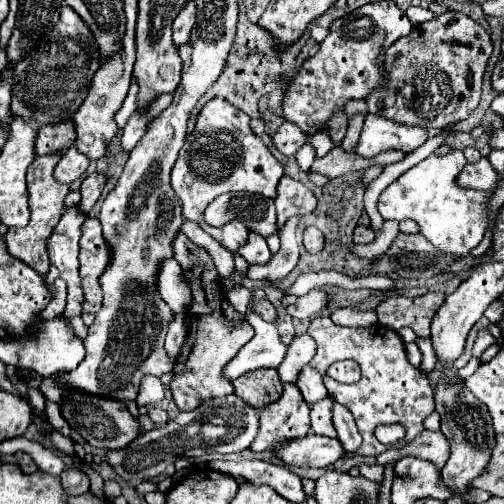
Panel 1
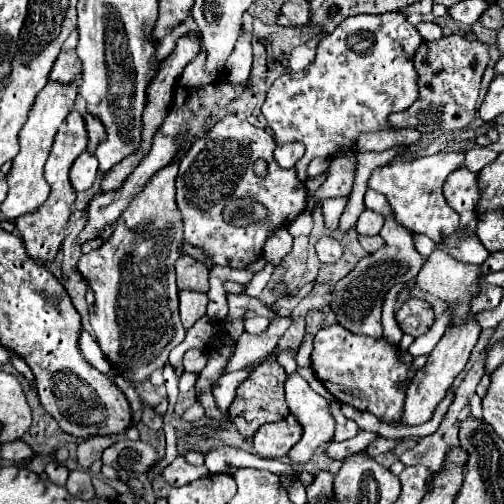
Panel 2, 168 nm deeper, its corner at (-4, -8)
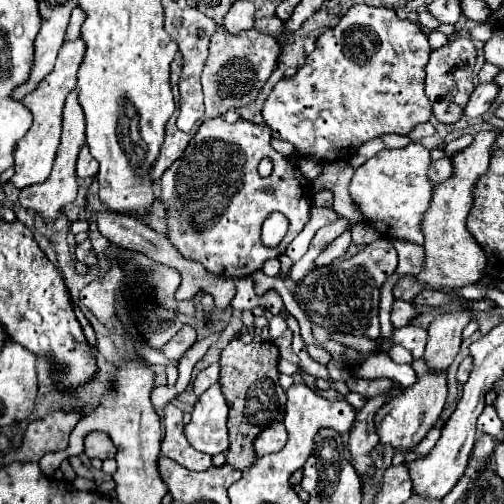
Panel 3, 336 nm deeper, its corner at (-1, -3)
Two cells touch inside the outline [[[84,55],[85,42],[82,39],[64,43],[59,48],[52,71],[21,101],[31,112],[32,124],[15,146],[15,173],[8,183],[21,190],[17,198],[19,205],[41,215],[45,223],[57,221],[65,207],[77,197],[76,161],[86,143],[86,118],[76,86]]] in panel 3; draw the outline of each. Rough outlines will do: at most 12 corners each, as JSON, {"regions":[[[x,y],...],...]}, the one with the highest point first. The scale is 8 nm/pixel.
{"regions":[[[85,42],[64,43],[21,101],[29,131],[13,152],[15,189],[49,178],[63,107],[77,89]],[[78,90],[62,111],[49,178],[18,202],[53,223],[78,192],[76,161],[86,143]]]}

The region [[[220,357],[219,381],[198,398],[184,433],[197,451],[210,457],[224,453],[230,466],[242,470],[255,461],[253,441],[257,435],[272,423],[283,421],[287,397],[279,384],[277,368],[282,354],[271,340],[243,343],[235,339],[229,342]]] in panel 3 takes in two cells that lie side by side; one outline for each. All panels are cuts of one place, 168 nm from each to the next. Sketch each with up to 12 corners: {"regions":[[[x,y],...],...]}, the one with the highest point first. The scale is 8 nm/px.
{"regions":[[[231,340],[220,354],[226,462],[246,469],[253,441],[283,421],[281,351]],[[211,385],[184,426],[189,444],[214,457],[229,450],[228,405]]]}

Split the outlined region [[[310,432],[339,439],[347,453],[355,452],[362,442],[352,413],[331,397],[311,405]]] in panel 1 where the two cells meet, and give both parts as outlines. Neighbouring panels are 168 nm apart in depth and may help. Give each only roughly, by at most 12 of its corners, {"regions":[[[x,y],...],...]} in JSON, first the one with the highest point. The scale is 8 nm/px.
{"regions":[[[328,397],[311,405],[311,433],[337,439]],[[339,402],[331,408],[333,428],[347,453],[362,442],[354,416]]]}

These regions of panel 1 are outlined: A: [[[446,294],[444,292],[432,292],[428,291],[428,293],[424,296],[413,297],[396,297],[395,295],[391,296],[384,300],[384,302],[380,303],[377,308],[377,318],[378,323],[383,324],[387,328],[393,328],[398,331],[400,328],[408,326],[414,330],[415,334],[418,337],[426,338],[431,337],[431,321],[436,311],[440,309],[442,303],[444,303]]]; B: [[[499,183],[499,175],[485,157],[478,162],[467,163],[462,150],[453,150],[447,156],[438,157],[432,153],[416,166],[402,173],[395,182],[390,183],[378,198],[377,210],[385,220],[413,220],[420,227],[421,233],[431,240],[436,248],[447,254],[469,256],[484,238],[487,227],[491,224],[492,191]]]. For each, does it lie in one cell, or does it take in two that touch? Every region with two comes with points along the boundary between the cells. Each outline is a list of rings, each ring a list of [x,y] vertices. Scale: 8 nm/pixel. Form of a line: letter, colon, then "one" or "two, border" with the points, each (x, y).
A: one
B: two, border (467, 163), (458, 174), (458, 184), (461, 187), (491, 191)

